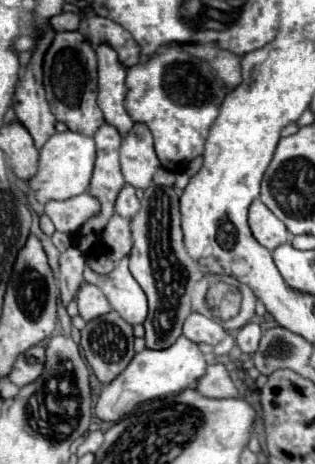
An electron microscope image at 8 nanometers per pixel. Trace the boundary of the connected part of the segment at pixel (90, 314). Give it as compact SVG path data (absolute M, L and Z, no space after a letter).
M83 284L77 292L77 304L79 304L79 314L83 320L93 320L105 312L111 310L107 296L93 284Z

